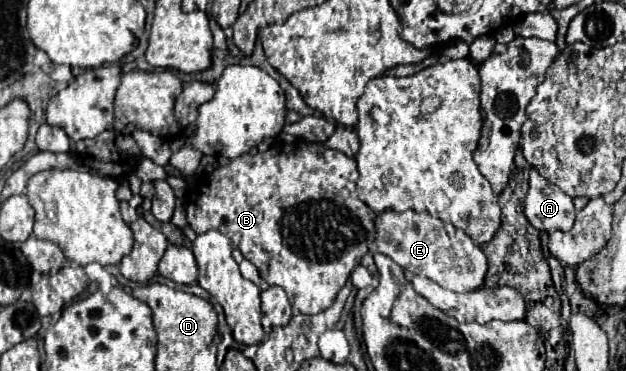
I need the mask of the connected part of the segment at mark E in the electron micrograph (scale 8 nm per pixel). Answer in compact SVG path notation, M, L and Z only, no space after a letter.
M385 210L377 218L377 250L393 258L401 268L419 272L453 292L473 292L483 288L489 260L479 246L463 232L429 212Z

